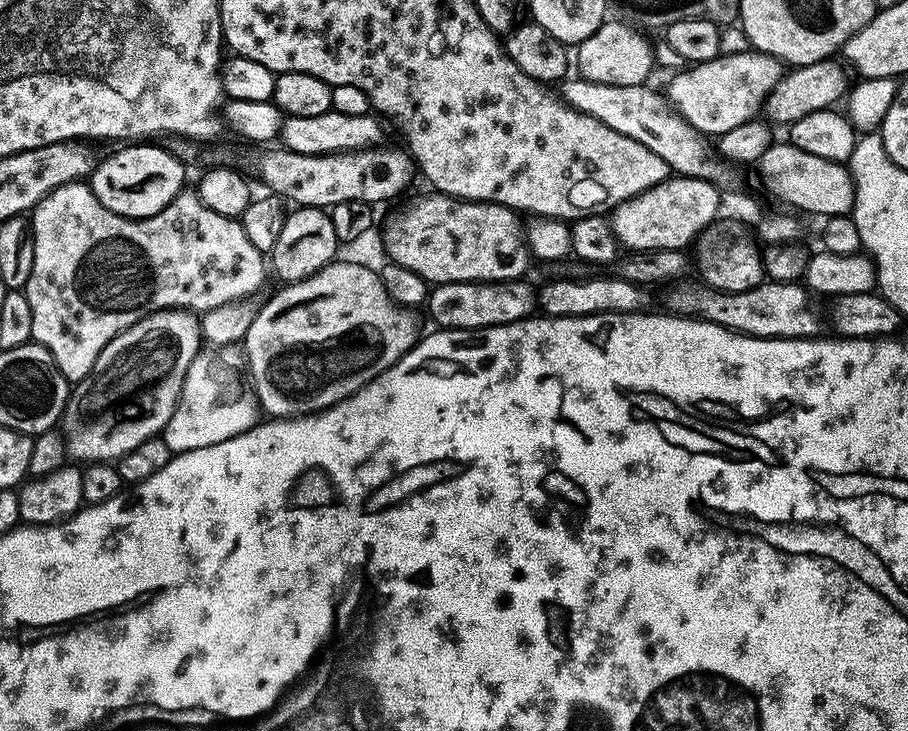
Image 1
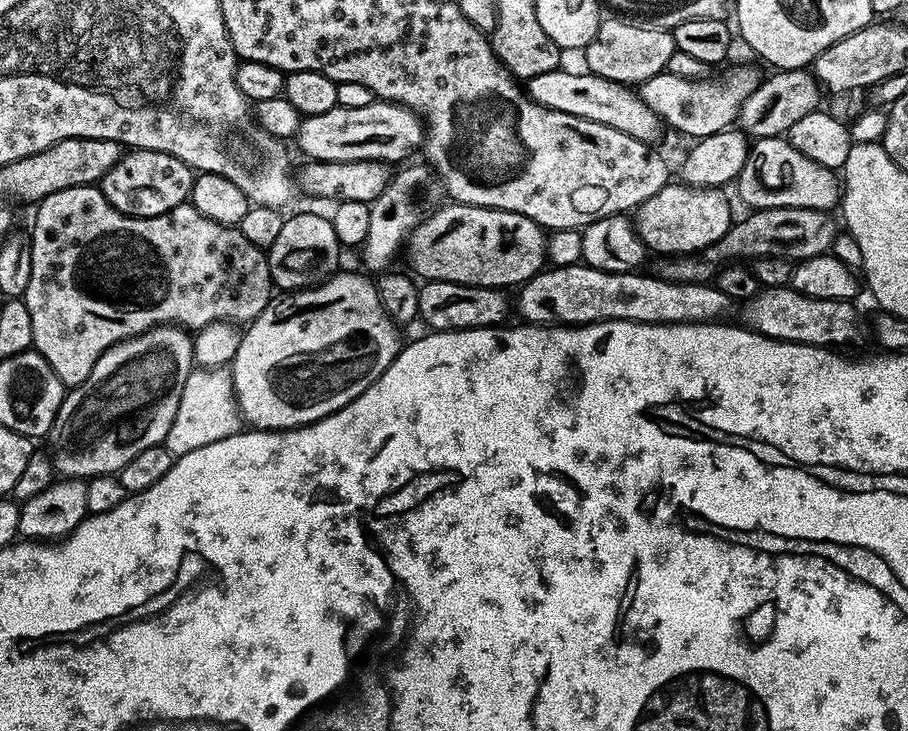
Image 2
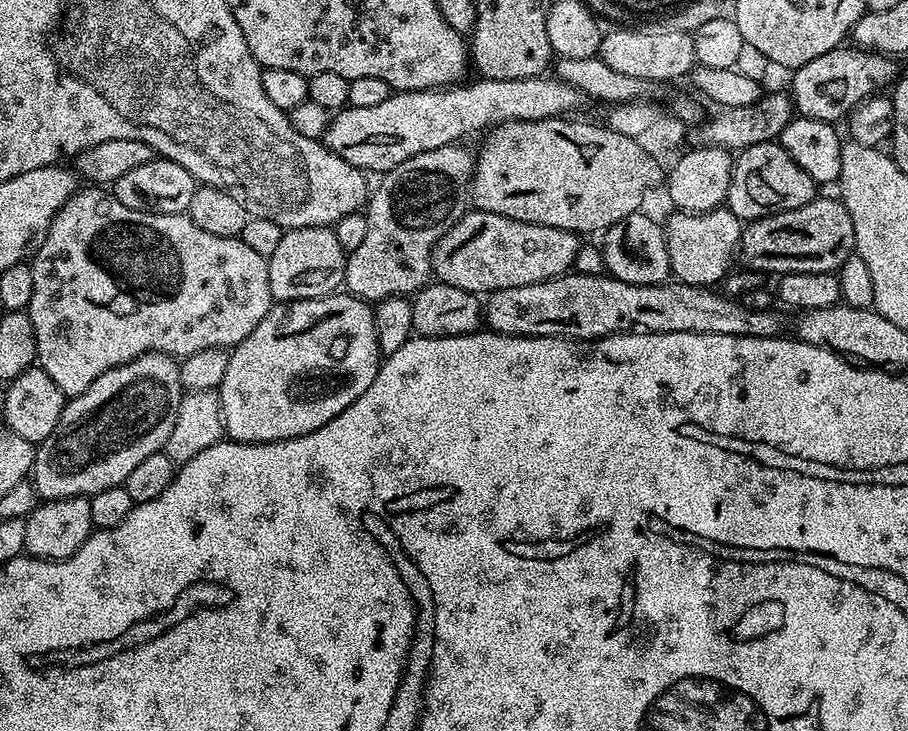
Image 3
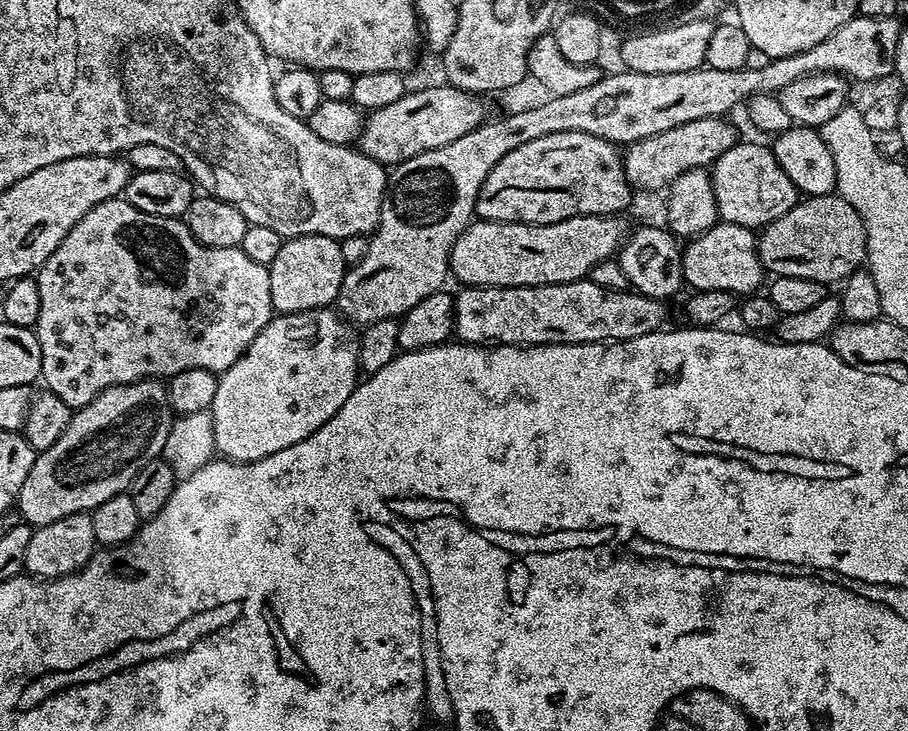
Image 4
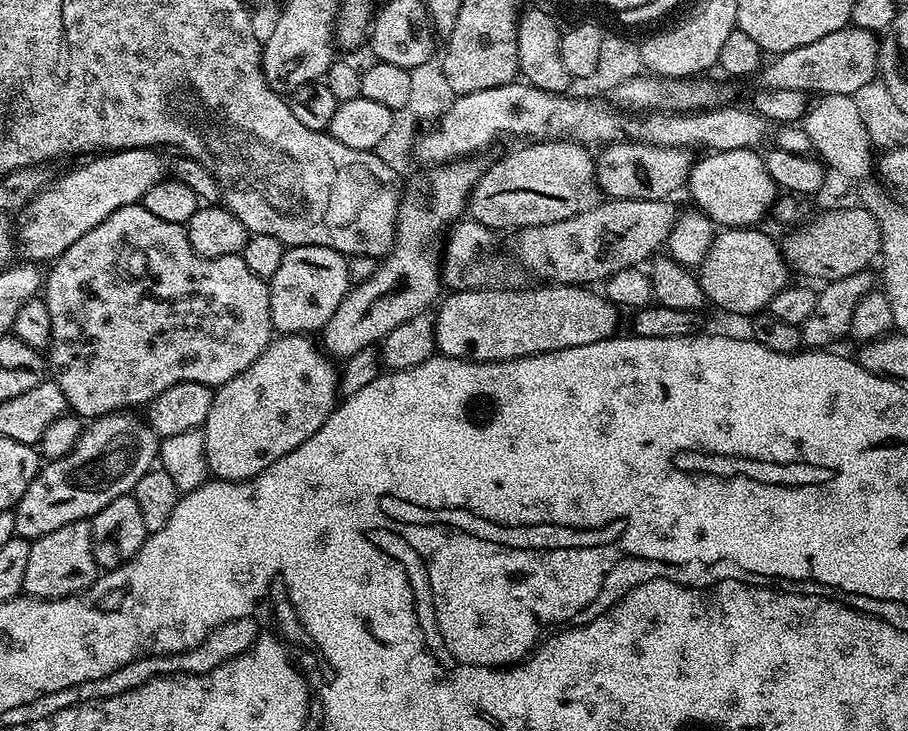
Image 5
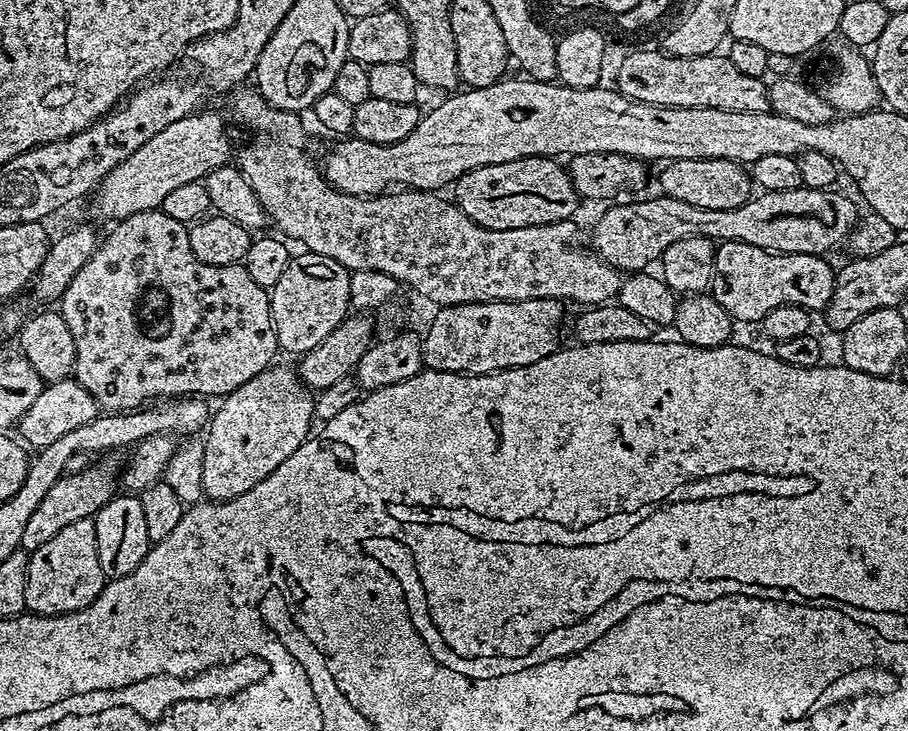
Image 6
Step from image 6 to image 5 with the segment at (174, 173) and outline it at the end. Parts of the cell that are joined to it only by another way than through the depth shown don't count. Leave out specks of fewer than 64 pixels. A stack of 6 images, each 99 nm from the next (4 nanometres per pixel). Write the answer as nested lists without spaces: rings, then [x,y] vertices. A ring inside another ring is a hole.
[[[156,148],[112,150],[89,159],[92,160],[89,164],[70,169],[53,184],[51,181],[41,188],[40,193],[19,213],[18,227],[14,232],[19,251],[21,248],[32,262],[55,261],[57,256],[70,250],[86,230],[94,230],[98,222],[110,218],[114,210],[141,203],[146,190],[165,179],[166,164],[160,161],[158,153]]]

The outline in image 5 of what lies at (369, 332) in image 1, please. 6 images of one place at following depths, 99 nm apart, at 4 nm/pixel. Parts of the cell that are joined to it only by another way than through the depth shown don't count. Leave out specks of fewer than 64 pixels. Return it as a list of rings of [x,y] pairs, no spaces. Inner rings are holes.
[[[280,334],[238,378],[215,389],[210,414],[203,426],[209,473],[218,480],[249,480],[290,450],[302,446],[326,422],[338,403],[338,368],[319,343],[308,334]]]

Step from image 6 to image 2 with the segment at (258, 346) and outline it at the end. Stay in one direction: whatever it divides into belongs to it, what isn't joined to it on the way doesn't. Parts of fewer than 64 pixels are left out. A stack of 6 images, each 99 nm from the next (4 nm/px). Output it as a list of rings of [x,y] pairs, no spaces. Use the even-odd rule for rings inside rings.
[[[87,184],[77,188],[58,190],[47,198],[39,201],[36,212],[36,221],[32,224],[30,239],[32,241],[32,261],[30,262],[30,286],[26,286],[26,294],[22,297],[26,310],[30,310],[30,322],[34,325],[32,348],[50,362],[50,370],[58,374],[58,378],[65,386],[75,386],[86,382],[90,378],[90,370],[106,350],[114,345],[131,339],[132,336],[141,336],[152,328],[161,326],[175,326],[183,330],[199,330],[211,324],[228,324],[231,326],[247,326],[256,320],[273,303],[274,285],[267,255],[250,238],[240,233],[239,227],[210,222],[192,203],[179,204],[161,216],[127,216],[120,212],[105,198],[99,187]]]

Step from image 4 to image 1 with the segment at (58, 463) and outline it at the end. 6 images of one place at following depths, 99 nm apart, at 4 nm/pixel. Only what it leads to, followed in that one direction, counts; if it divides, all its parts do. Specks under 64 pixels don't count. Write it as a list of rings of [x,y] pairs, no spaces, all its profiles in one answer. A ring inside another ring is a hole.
[[[167,308],[165,312],[152,312],[149,316],[144,316],[134,326],[130,326],[124,332],[119,332],[114,339],[102,350],[102,354],[98,354],[98,362],[94,362],[94,370],[90,370],[90,374],[85,380],[75,381],[74,387],[71,389],[68,397],[68,404],[64,407],[62,417],[62,432],[66,437],[66,452],[69,457],[72,456],[76,460],[84,460],[83,462],[115,462],[121,456],[130,454],[130,450],[134,450],[134,446],[140,446],[142,442],[146,442],[152,436],[160,436],[164,427],[170,422],[170,418],[176,409],[176,403],[180,401],[182,394],[182,386],[186,378],[186,370],[190,370],[190,362],[194,362],[194,358],[202,351],[202,337],[200,334],[200,316],[191,310],[183,308]]]

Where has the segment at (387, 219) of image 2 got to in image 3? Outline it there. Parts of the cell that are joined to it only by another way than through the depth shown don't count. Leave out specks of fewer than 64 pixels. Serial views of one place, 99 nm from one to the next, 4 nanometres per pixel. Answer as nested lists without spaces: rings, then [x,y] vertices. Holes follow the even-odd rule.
[[[457,142],[455,144],[447,144],[446,146],[438,146],[438,150],[426,150],[422,154],[414,154],[406,162],[394,166],[389,172],[385,172],[379,177],[380,185],[377,188],[375,185],[374,191],[371,193],[366,205],[366,215],[368,218],[366,239],[358,245],[358,250],[349,252],[346,256],[344,284],[351,295],[357,296],[359,300],[375,302],[377,300],[385,300],[387,296],[408,296],[409,294],[415,294],[425,284],[429,283],[430,277],[432,276],[432,245],[436,244],[442,238],[442,234],[446,230],[450,230],[450,226],[458,223],[470,208],[470,185],[474,171],[474,152],[473,149],[463,148],[464,146],[463,143]]]

